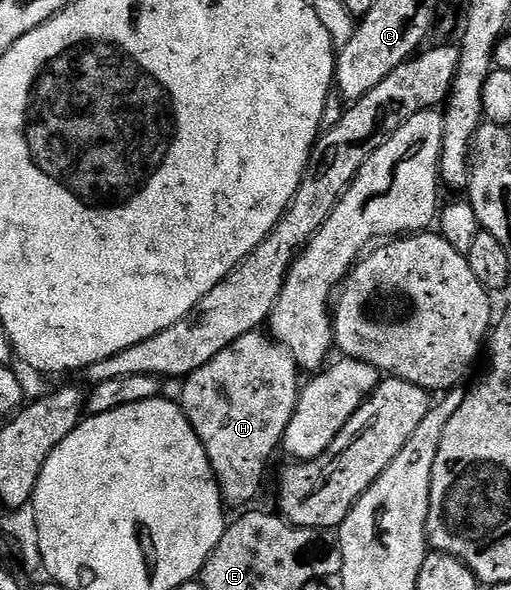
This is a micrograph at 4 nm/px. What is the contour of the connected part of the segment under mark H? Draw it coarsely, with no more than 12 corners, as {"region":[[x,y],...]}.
{"region":[[248,333],[184,378],[226,506],[256,495],[297,406],[297,361]]}

